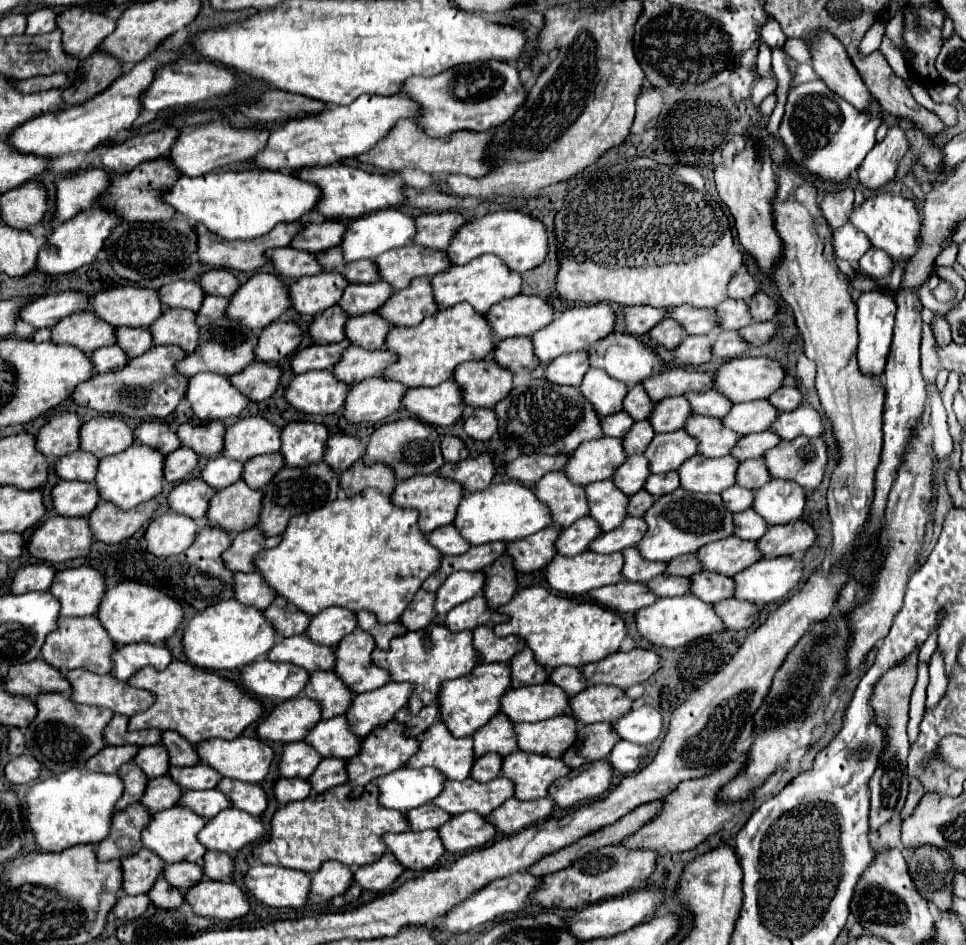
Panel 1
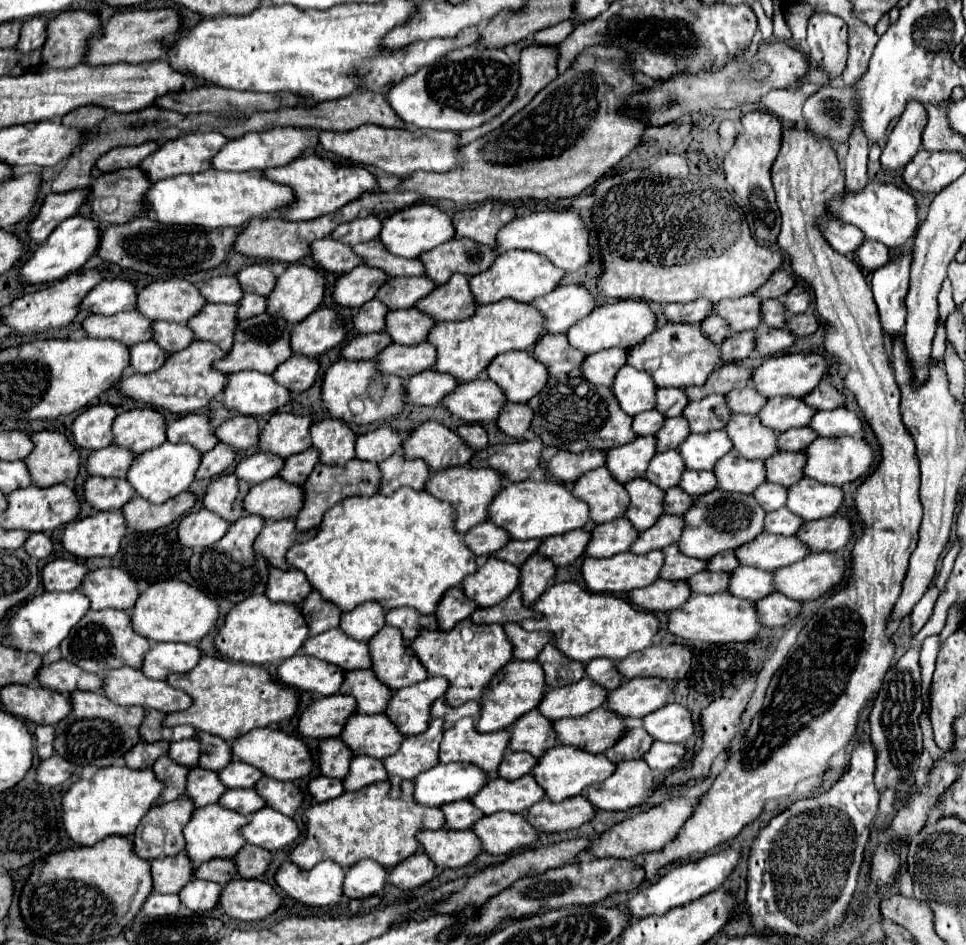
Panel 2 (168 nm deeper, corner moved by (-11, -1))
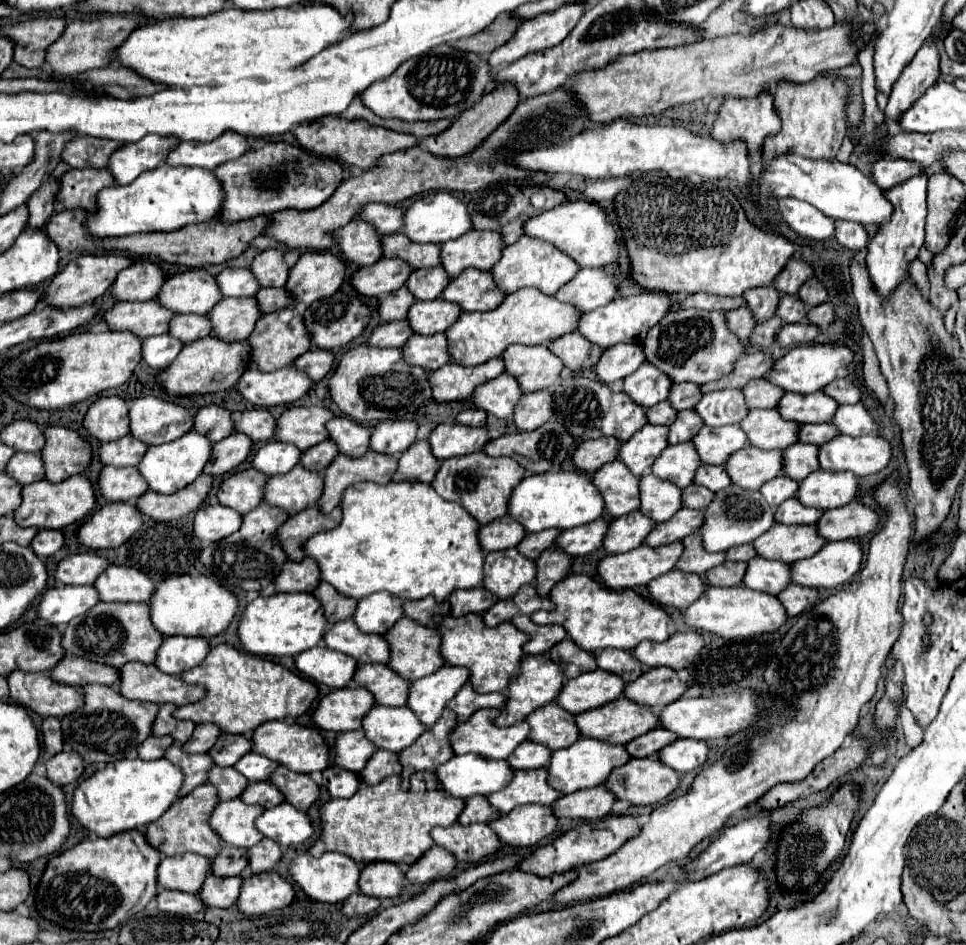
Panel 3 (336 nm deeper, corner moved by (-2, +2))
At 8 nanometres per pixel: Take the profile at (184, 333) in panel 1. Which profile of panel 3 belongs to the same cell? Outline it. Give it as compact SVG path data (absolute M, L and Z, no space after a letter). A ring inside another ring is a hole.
M254 297L242 299L222 299L212 311L210 319L214 325L214 335L224 341L244 341L254 331L258 317L264 313L258 309Z

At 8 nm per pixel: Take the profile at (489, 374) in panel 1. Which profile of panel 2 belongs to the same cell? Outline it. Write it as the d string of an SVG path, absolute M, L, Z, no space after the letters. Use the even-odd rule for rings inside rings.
M529 352L499 354L485 370L487 378L503 388L507 402L527 402L547 382L547 370Z

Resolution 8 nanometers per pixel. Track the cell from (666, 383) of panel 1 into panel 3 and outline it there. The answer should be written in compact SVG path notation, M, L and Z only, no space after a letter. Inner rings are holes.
M748 353L742 359L738 359L734 373L714 381L714 383L706 383L702 385L702 393L714 391L714 389L742 389L748 381L758 379L758 377L766 377L766 373L770 373L770 369L774 367L774 359L768 353Z

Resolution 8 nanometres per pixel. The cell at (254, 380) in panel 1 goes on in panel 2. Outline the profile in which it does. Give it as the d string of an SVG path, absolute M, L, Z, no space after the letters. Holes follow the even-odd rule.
M291 356L287 362L279 364L279 368L271 374L277 384L283 384L289 392L299 394L307 390L317 376L319 362L307 356Z

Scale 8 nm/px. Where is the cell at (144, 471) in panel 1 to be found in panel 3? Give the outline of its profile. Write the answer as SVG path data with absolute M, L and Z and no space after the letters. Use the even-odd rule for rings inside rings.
M188 431L182 439L150 447L146 451L144 459L140 461L138 469L140 469L142 477L148 481L148 485L150 485L152 491L174 493L174 491L184 489L186 485L190 485L190 483L196 481L196 477L202 473L204 465L210 461L212 447L214 447L214 443L206 435L200 435L196 431Z

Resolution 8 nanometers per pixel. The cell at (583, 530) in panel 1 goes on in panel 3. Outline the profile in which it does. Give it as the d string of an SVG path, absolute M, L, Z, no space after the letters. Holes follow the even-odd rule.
M632 511L628 515L618 517L610 523L610 531L604 539L604 549L608 553L626 553L642 545L648 533L656 527L656 521L642 515L640 511Z

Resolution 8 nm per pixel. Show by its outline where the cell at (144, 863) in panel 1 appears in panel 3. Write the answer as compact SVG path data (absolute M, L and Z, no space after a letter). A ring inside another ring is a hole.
M196 853L164 857L158 867L158 883L162 889L198 893L210 875L210 859Z

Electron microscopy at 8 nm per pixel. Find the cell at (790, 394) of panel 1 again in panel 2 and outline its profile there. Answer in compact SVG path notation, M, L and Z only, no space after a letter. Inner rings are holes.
M821 382L815 390L811 390L803 398L803 402L811 404L811 408L815 408L815 410L833 410L843 404L843 396L829 382Z

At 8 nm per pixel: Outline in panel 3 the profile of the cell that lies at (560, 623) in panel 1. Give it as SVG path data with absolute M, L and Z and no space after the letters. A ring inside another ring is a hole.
M568 575L560 581L550 599L556 603L556 609L564 615L562 627L574 639L574 643L590 653L598 653L606 647L616 649L634 649L640 641L666 641L668 619L670 615L650 599L640 597L636 591L610 591L590 575Z

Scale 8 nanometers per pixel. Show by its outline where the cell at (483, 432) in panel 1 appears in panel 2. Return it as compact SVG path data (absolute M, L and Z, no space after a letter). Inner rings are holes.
M509 402L503 406L503 412L499 412L495 424L503 434L521 438L525 434L525 430L529 428L531 418L533 418L533 412L529 410L527 404L511 404Z

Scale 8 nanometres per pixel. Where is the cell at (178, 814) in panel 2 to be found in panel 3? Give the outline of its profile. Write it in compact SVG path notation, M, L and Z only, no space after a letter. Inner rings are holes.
M208 783L208 785L196 787L192 793L182 797L176 805L172 805L158 821L150 823L144 829L150 845L154 845L164 855L198 853L198 855L204 855L208 859L214 859L222 849L222 841L218 841L218 835L214 835L214 831L210 829L208 819L210 819L210 813L214 811L214 805L218 805L218 801L220 799L218 799L214 785Z

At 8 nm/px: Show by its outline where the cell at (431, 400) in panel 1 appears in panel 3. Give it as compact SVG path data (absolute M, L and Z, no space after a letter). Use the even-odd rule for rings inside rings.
M502 373L500 377L476 387L472 401L478 409L484 409L486 413L492 413L500 419L510 419L522 395L524 391L520 389L514 375Z

